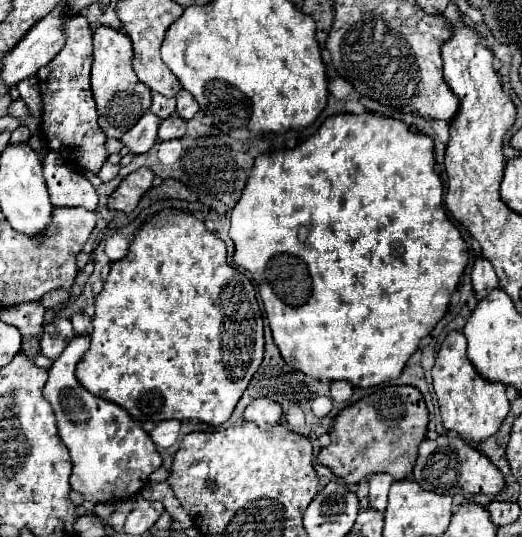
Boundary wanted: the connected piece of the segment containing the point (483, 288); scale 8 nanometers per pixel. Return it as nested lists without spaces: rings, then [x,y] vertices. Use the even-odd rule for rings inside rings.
[[[476,257],[474,269],[472,269],[472,285],[478,299],[484,299],[484,295],[498,287],[498,277],[492,269],[492,265],[484,257]]]

